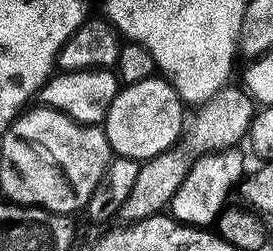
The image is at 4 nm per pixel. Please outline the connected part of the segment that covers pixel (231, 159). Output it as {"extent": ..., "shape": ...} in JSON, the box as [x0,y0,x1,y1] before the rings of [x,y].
{"extent":[168,148,248,229],"shape":[[[229,148],[223,152],[209,153],[194,161],[188,178],[184,178],[184,184],[176,190],[176,198],[168,209],[169,215],[189,228],[213,229],[231,203],[230,195],[239,191],[242,181],[248,175],[247,153],[243,152],[238,148]]]}

